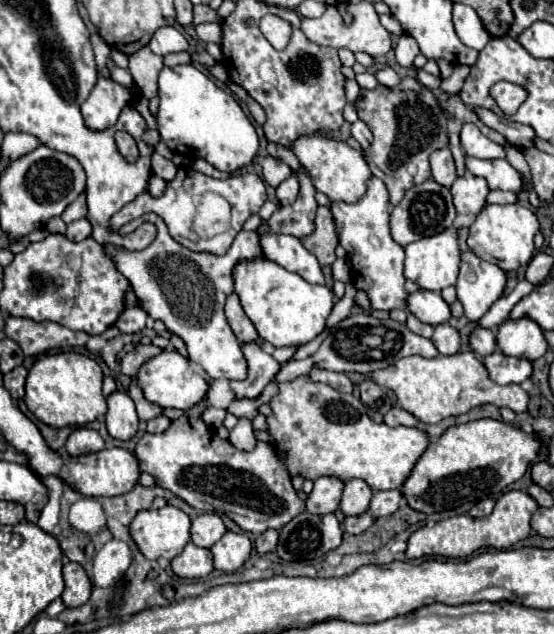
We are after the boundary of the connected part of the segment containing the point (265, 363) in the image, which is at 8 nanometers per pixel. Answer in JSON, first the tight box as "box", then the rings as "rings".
{"box":[230,344,280,400],"rings":[[[244,344],[242,352],[248,360],[248,378],[242,382],[230,382],[230,388],[238,400],[258,398],[264,386],[280,370],[280,364],[270,354],[266,354],[260,344]]]}

